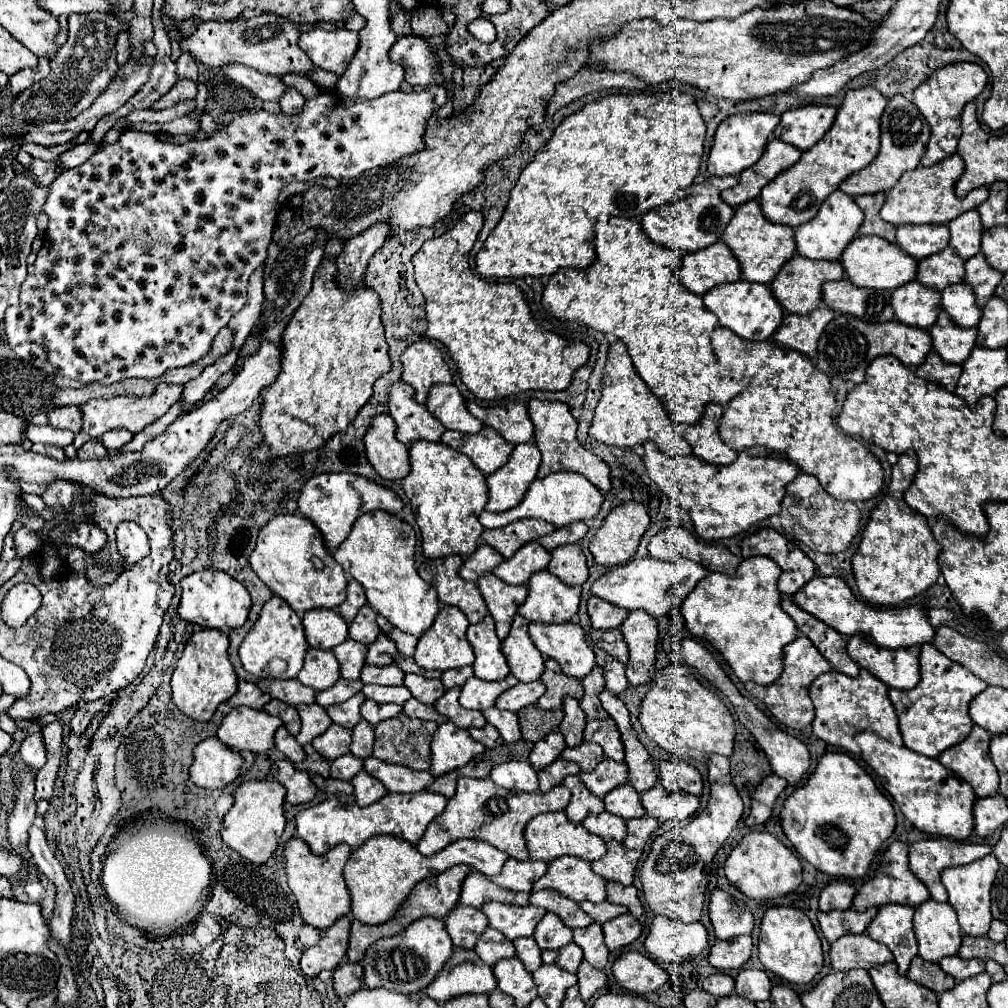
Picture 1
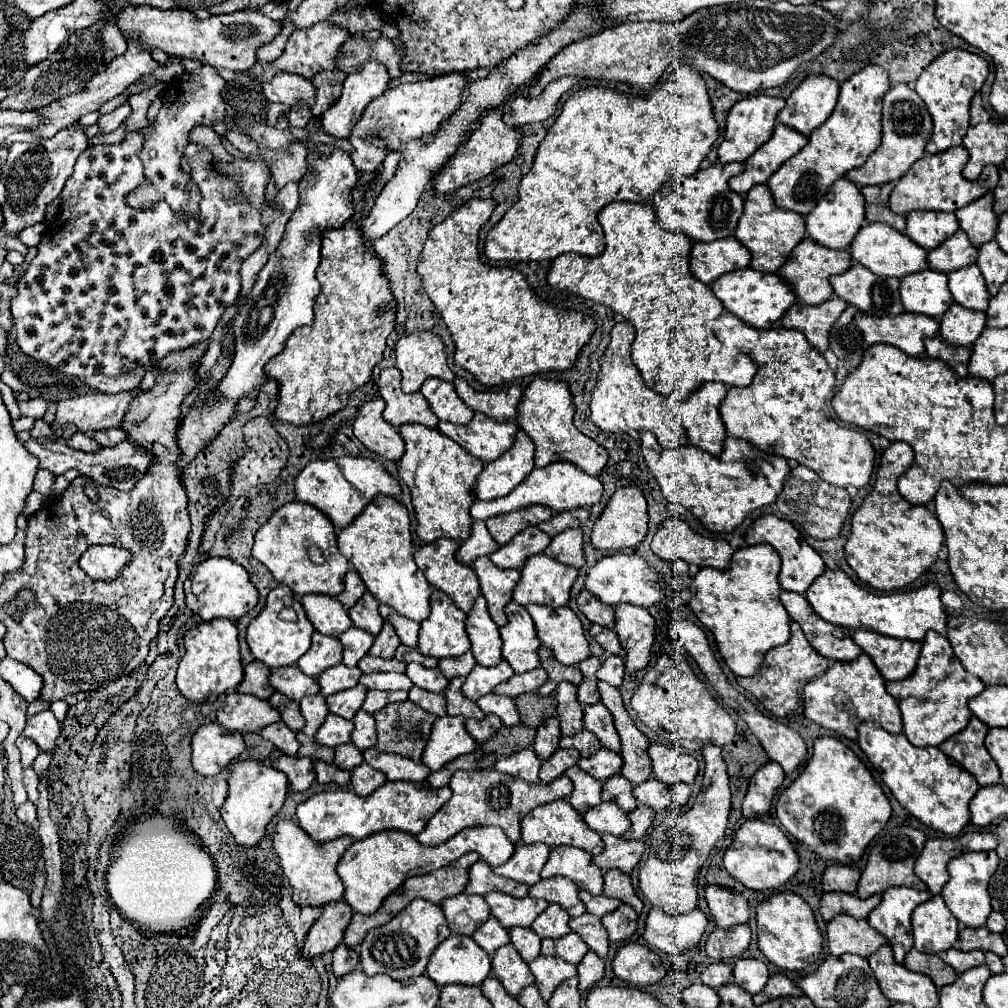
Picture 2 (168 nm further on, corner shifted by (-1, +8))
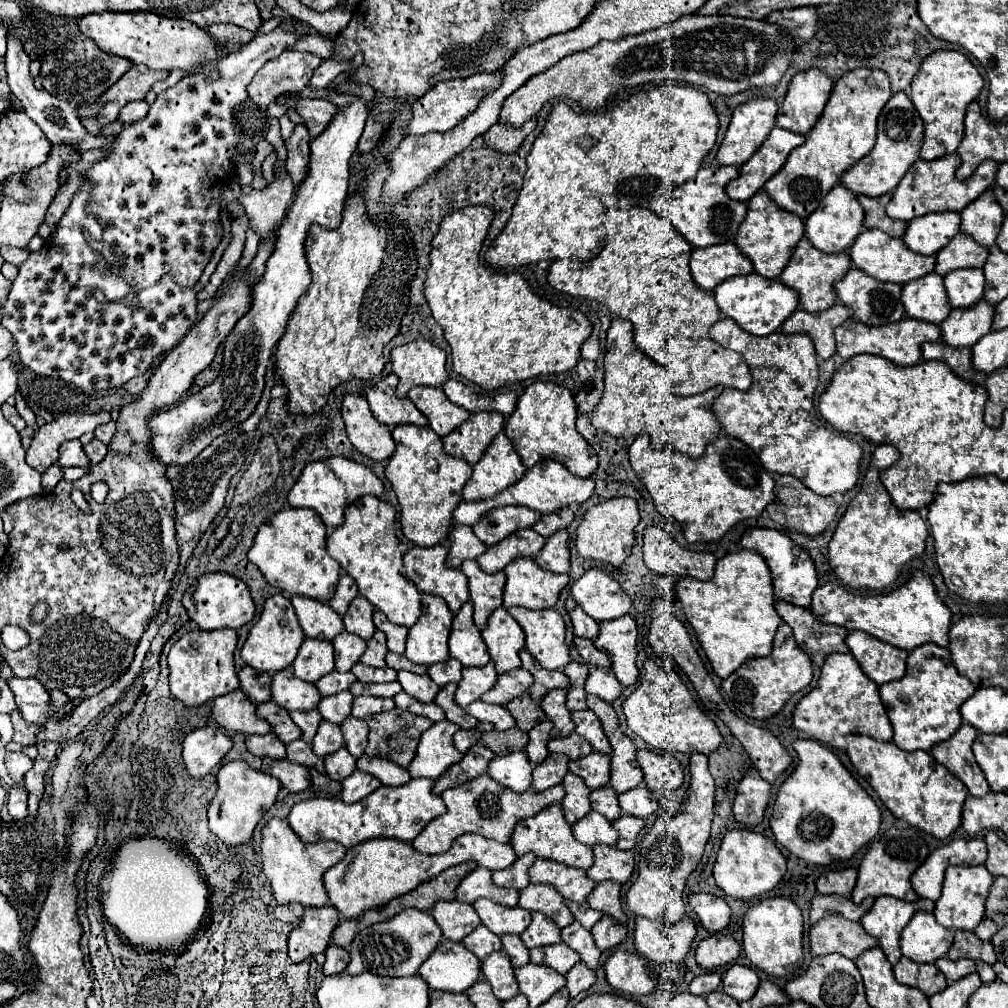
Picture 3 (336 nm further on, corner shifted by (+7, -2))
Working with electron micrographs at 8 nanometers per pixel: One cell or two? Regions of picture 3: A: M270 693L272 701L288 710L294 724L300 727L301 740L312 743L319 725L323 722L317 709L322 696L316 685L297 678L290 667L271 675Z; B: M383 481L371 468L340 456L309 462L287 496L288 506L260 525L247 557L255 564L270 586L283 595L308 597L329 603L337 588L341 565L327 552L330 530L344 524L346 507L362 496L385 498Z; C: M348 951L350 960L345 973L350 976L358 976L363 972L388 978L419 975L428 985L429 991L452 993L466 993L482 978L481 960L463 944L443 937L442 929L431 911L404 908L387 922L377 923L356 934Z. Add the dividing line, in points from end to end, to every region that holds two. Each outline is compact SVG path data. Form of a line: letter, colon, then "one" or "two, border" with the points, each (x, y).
A: two, border (316, 709), (294, 709), (288, 712)
B: two, border (288, 506), (310, 507), (328, 531)
C: two, border (442, 936), (419, 966), (419, 974)

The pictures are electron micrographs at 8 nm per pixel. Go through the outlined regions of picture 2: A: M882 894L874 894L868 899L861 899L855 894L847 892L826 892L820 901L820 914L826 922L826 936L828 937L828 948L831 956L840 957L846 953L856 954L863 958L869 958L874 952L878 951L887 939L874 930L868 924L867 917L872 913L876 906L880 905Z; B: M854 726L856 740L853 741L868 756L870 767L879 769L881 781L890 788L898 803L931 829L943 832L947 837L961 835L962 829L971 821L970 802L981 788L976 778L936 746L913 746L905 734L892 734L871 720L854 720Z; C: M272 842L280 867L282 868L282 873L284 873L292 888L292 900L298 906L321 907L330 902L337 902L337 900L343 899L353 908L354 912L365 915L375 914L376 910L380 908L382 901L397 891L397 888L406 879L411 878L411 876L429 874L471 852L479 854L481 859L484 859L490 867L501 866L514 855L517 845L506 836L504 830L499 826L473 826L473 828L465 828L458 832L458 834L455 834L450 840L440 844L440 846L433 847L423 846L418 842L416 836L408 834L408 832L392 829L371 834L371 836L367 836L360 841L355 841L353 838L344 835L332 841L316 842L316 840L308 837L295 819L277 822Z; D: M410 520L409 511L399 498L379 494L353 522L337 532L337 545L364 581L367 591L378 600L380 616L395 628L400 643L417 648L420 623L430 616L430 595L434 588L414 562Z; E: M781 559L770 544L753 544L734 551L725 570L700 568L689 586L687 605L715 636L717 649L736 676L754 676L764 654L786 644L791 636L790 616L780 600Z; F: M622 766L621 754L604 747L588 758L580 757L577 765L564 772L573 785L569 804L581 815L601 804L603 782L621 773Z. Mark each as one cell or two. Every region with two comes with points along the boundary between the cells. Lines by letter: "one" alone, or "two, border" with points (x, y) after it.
A: two, border (866, 919), (856, 918), (848, 913), (840, 912), (826, 923)
B: one
C: two, border (355, 841), (343, 852), (335, 868), (335, 872), (344, 888), (343, 898)
D: two, border (379, 603), (386, 603), (400, 614), (419, 623)
E: one
F: two, border (577, 764), (582, 770), (602, 782)

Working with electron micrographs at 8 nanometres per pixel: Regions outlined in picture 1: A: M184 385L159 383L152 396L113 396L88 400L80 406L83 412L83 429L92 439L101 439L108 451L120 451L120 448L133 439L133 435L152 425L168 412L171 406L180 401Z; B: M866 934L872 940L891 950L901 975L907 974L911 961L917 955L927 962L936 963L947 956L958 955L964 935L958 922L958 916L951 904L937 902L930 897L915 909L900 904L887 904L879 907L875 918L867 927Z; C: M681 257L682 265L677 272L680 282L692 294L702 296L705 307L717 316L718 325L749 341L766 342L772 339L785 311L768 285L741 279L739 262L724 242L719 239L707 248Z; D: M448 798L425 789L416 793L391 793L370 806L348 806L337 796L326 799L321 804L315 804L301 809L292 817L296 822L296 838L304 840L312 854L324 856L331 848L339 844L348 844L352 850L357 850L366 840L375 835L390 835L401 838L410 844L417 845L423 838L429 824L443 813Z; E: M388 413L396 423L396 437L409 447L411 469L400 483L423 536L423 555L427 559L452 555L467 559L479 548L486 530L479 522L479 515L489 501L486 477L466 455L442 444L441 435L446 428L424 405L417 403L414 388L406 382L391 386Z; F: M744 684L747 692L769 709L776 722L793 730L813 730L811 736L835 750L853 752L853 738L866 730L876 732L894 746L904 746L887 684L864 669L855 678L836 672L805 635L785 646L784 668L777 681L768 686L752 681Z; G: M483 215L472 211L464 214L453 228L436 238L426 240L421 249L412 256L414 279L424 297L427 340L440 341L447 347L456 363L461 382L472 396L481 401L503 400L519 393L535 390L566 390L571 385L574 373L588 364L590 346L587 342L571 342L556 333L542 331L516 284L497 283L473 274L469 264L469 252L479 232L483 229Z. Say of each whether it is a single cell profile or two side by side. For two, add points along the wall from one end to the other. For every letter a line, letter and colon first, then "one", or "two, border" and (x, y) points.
A: two, border (133, 434), (124, 427), (115, 427), (107, 431), (101, 438)
B: two, border (914, 909), (912, 926), (916, 937), (918, 954)
C: two, border (741, 280), (719, 283), (711, 287), (702, 296)
D: one
E: two, border (439, 441), (420, 439), (409, 447)
F: two, border (831, 668), (820, 674), (808, 688), (808, 696), (814, 705), (814, 717), (809, 728)
G: one

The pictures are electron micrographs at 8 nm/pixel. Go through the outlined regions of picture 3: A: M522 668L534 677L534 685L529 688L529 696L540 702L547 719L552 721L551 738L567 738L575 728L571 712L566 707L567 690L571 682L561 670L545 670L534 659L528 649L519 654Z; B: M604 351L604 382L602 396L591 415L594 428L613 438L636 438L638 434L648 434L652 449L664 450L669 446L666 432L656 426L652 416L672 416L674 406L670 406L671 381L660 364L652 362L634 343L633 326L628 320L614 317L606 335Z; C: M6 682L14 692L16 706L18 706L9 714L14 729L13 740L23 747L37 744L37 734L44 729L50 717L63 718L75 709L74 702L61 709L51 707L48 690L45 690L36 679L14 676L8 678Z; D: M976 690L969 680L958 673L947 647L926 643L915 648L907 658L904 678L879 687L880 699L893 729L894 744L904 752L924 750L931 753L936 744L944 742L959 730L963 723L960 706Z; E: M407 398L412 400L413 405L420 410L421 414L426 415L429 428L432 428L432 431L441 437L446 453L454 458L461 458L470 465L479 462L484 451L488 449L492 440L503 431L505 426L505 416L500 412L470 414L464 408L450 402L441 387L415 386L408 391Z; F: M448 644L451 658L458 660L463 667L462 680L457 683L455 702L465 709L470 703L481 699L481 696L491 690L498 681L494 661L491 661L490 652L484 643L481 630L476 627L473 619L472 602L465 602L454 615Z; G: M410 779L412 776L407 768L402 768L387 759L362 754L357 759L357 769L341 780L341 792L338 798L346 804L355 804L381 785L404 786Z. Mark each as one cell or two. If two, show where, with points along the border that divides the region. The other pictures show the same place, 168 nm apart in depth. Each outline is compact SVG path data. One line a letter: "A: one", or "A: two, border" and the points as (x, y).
A: two, border (566, 690), (562, 688), (550, 689), (540, 701)
B: one
C: two, border (16, 709), (29, 722), (43, 725)
D: one
E: two, border (471, 414), (466, 421), (441, 437)
F: two, border (491, 661), (483, 666), (463, 667)
G: two, border (356, 769), (373, 775), (381, 784)

